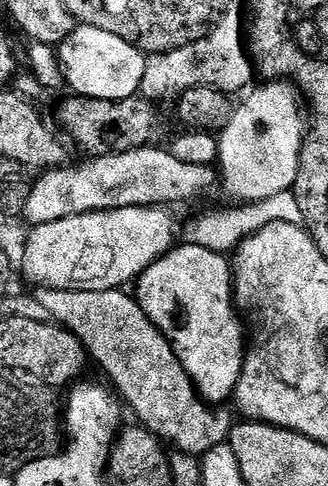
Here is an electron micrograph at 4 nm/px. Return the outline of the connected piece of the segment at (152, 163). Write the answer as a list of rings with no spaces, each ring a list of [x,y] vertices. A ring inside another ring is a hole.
[[[149,144],[121,154],[107,154],[101,158],[84,160],[81,166],[65,164],[54,170],[43,171],[40,179],[32,182],[30,201],[26,204],[23,217],[30,220],[32,226],[50,224],[54,220],[62,220],[71,214],[89,214],[95,210],[117,210],[131,206],[163,206],[175,207],[175,202],[188,202],[199,194],[204,194],[212,185],[217,185],[218,174],[212,166],[199,166],[198,164],[182,164],[178,156],[172,154],[171,149],[156,150],[155,145]]]

